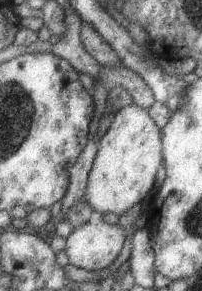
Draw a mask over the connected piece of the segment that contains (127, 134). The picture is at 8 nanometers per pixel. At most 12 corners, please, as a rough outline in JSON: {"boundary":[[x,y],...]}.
{"boundary":[[132,103],[98,141],[85,201],[117,216],[152,189],[159,127]]}

